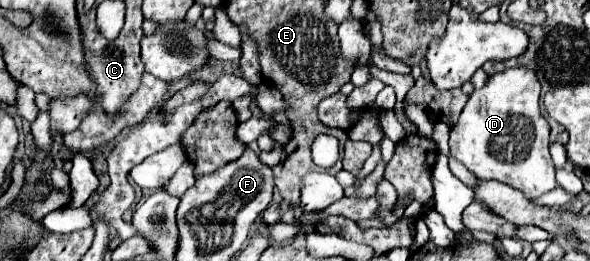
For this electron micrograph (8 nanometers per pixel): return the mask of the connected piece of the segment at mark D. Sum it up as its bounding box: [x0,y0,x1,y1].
[450,66,556,198]

